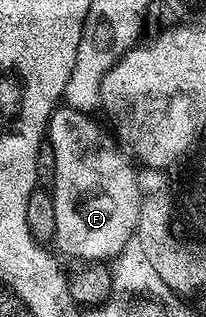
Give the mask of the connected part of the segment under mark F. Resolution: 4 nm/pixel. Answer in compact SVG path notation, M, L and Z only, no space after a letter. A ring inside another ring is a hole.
M60 106L52 113L46 133L48 143L54 147L55 158L55 178L50 186L51 198L54 204L54 216L56 216L54 244L57 244L64 253L82 259L80 260L82 262L102 262L114 258L133 239L142 198L142 182L132 166L132 164L134 165L133 159L120 148L116 138L109 131L107 133L102 127L98 126L92 118L89 113L80 112L77 108Z

